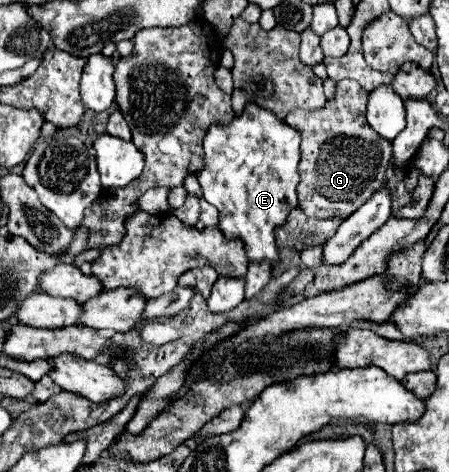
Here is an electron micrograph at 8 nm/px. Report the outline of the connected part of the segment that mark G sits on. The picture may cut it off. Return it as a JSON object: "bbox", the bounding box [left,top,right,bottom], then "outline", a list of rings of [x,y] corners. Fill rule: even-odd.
{"bbox":[286,79,418,217],"outline":[[[344,79],[336,83],[336,93],[326,101],[322,109],[306,111],[292,109],[286,117],[290,127],[296,127],[302,133],[302,159],[300,159],[300,183],[298,183],[298,205],[310,217],[348,217],[370,197],[374,189],[390,185],[396,195],[400,183],[400,207],[408,203],[410,191],[418,181],[418,171],[412,163],[404,171],[392,167],[392,143],[384,137],[378,137],[366,121],[368,91],[358,85],[358,81]],[[406,177],[410,177],[406,181]],[[404,183],[410,187],[402,191]]]}

